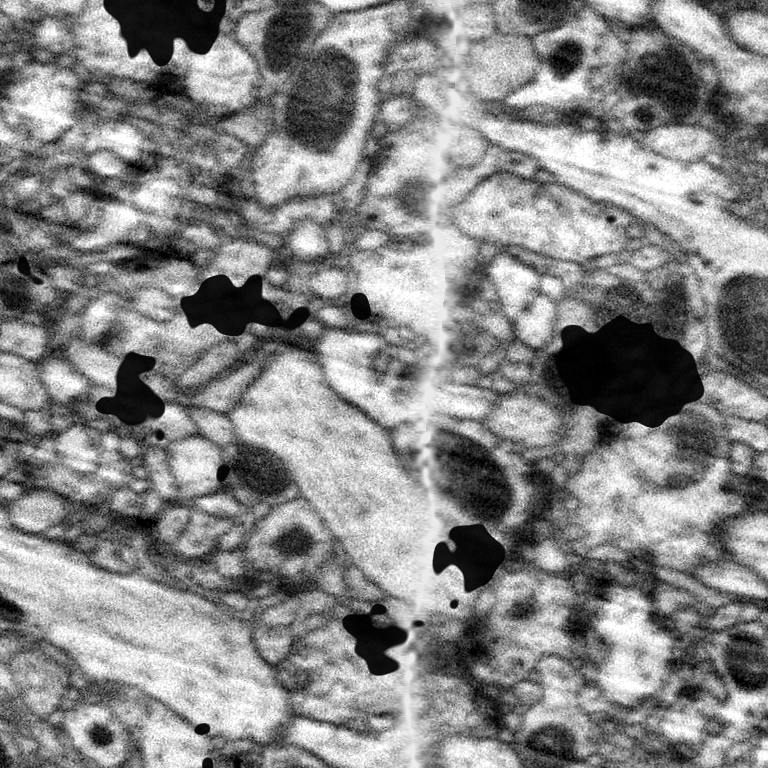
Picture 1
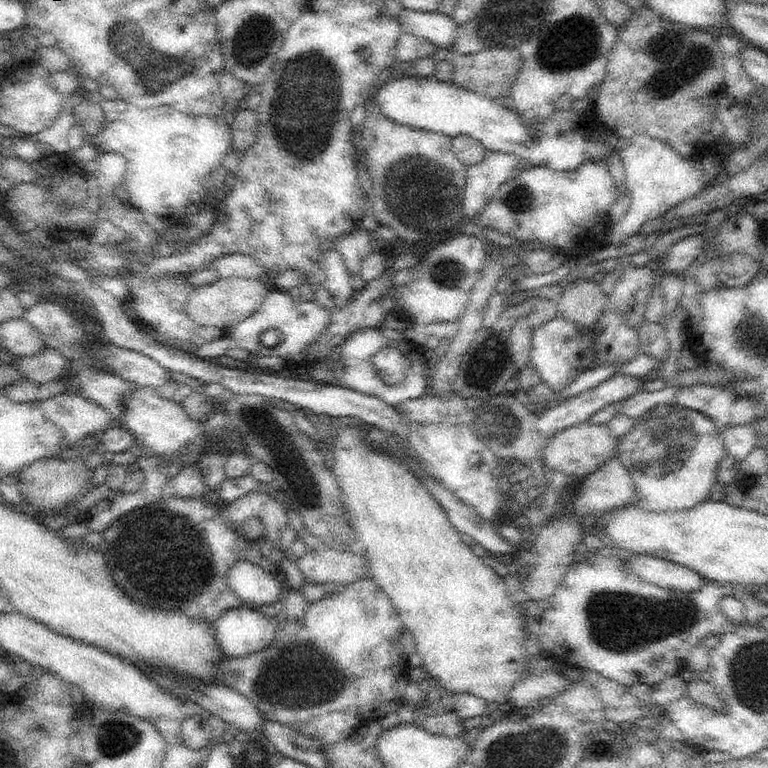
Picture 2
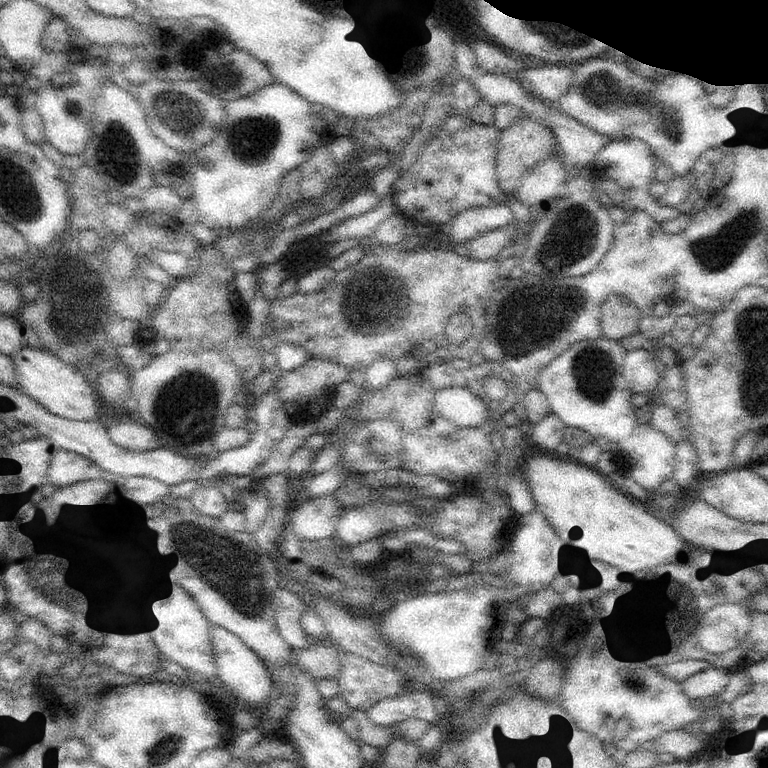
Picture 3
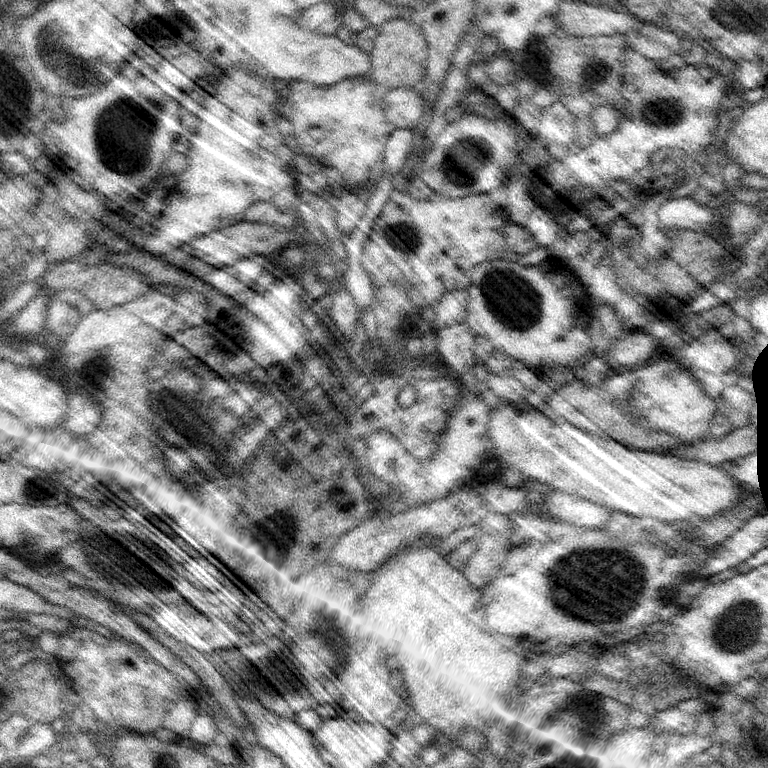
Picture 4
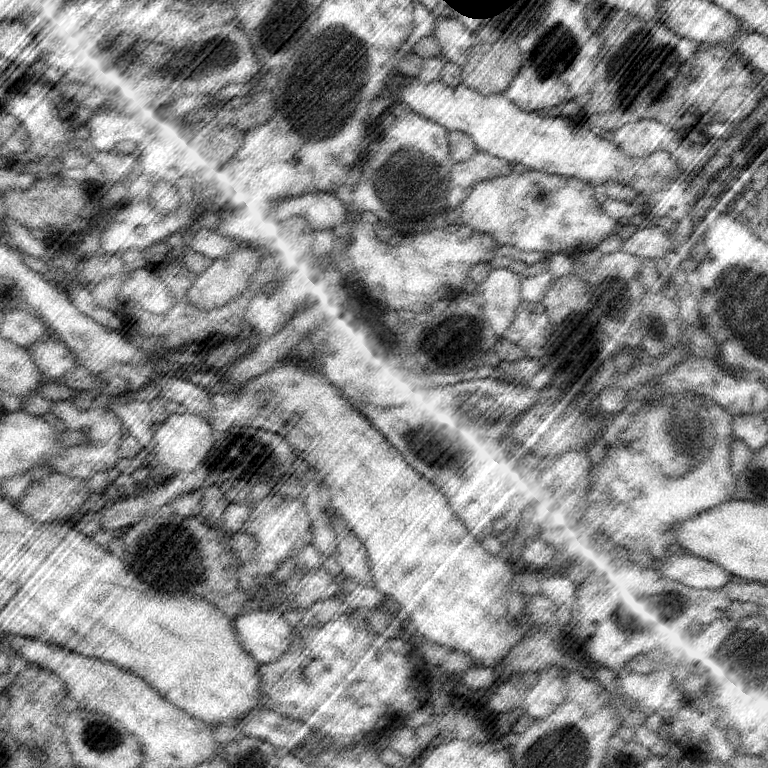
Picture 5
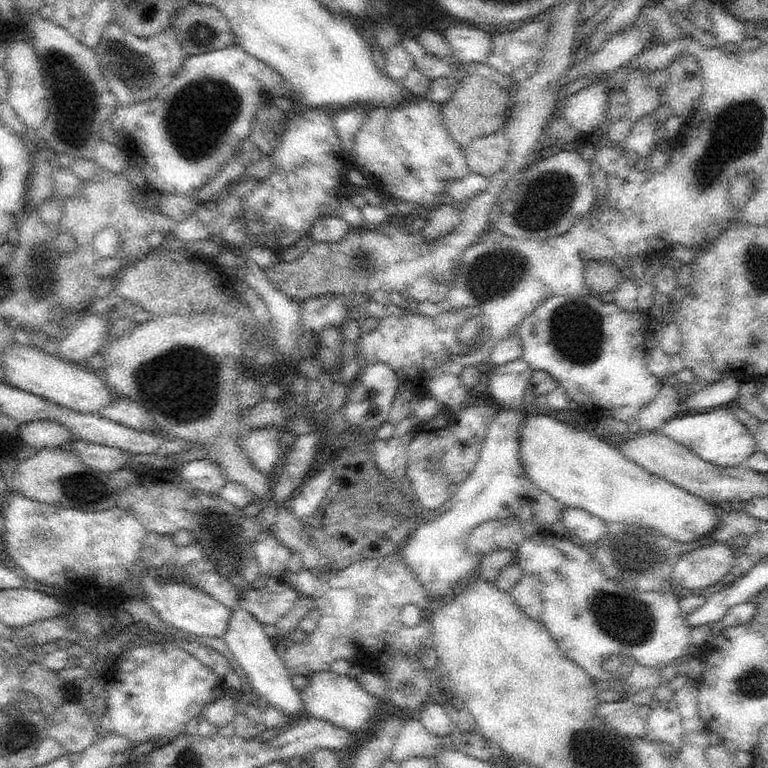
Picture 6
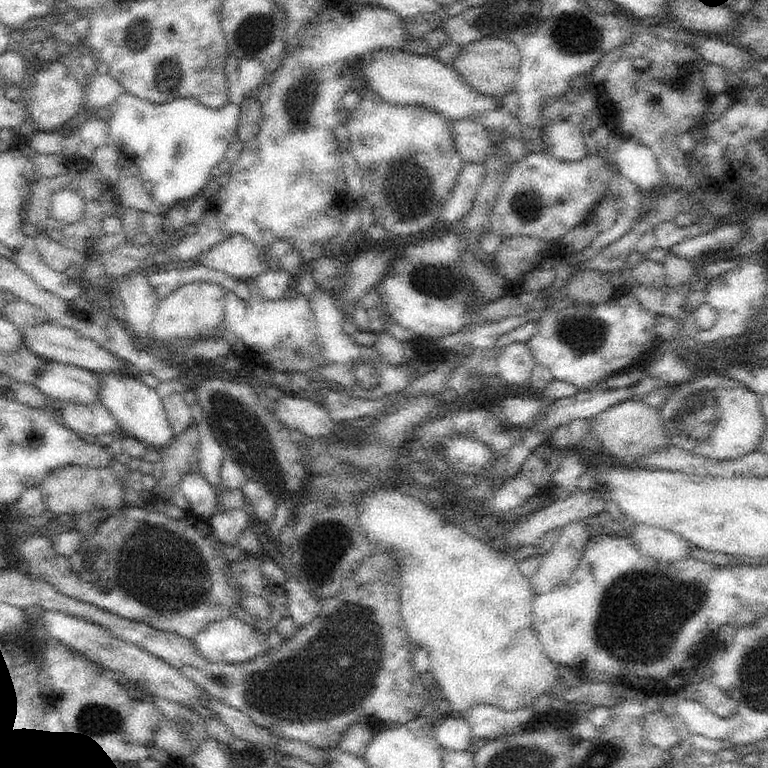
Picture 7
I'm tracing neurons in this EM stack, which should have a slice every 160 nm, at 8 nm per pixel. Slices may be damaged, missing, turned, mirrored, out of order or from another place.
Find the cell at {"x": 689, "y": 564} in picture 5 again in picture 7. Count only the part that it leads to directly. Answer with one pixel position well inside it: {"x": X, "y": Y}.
{"x": 655, "y": 542}

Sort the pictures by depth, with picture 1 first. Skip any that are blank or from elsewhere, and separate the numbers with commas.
1, 5, 2, 7, 4, 6, 3

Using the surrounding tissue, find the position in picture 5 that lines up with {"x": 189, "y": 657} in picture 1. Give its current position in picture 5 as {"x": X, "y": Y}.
{"x": 192, "y": 658}

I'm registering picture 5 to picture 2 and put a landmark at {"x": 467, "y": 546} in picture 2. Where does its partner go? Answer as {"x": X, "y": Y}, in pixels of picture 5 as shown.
{"x": 478, "y": 544}

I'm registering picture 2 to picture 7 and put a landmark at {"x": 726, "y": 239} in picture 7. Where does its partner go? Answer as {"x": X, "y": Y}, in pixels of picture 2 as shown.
{"x": 719, "y": 241}

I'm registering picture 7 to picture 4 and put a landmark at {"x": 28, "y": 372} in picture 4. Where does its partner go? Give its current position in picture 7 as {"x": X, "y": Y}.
{"x": 105, "y": 362}

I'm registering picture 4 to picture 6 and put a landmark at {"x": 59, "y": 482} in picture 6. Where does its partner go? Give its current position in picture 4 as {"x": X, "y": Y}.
{"x": 13, "y": 481}

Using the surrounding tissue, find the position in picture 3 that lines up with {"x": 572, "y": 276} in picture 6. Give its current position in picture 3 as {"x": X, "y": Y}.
{"x": 588, "y": 322}

